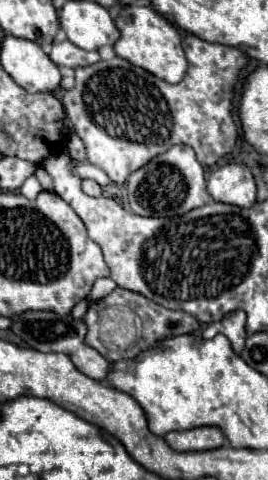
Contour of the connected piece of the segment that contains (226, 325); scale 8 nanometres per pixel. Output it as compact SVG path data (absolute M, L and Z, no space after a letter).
M231 311L221 321L209 323L205 327L205 331L203 331L203 337L205 339L213 339L217 333L223 333L231 341L233 351L241 353L243 347L245 347L245 339L247 339L247 333L245 333L245 311Z

